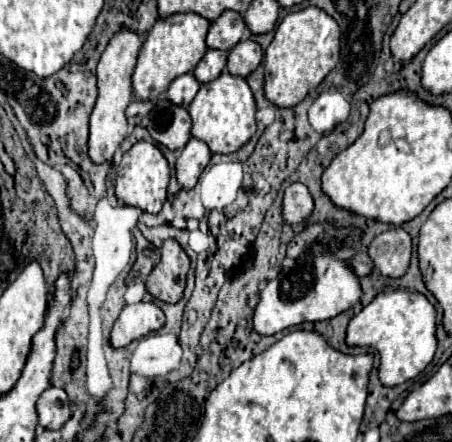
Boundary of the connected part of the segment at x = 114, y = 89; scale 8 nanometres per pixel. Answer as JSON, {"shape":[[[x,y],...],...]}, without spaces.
{"shape":[[[120,27],[116,31],[116,35],[110,39],[110,43],[106,45],[106,49],[98,61],[98,101],[96,101],[96,107],[90,117],[90,139],[88,139],[88,147],[90,147],[88,155],[94,163],[112,161],[116,149],[128,135],[128,123],[126,123],[124,111],[132,101],[130,77],[132,77],[136,55],[138,55],[140,47],[142,47],[142,35],[138,35],[132,29]]]}

